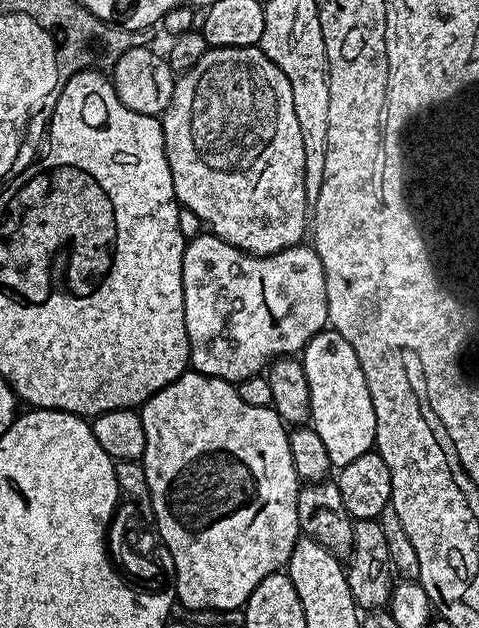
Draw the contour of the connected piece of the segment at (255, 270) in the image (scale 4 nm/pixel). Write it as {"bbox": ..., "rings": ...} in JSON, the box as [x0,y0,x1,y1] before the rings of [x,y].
{"bbox":[183,234,328,382],"rings":[[[200,234],[190,237],[183,250],[183,305],[185,306],[185,330],[191,347],[190,367],[203,376],[216,376],[222,380],[238,382],[248,380],[250,376],[260,375],[272,362],[280,358],[291,358],[302,353],[303,347],[308,344],[318,332],[328,327],[327,295],[325,294],[325,274],[321,266],[321,258],[316,254],[314,247],[296,246],[274,252],[271,256],[256,256],[242,248],[234,248],[226,244],[220,236],[214,234]]]}

